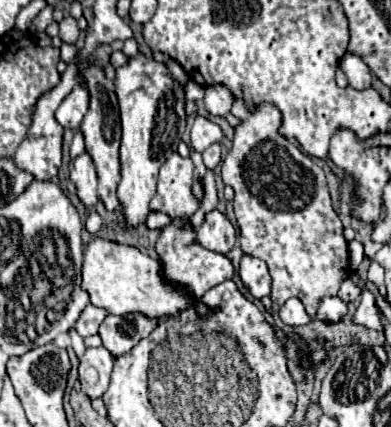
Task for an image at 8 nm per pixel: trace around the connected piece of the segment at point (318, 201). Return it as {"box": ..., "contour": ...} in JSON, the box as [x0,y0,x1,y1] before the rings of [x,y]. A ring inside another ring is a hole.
{"box":[222,100,352,316],"contour":[[[236,100],[232,114],[236,114],[242,124],[236,128],[234,146],[222,162],[222,180],[236,192],[234,212],[240,226],[242,250],[244,254],[258,256],[268,264],[272,278],[272,310],[278,310],[288,298],[296,296],[304,304],[306,312],[314,316],[318,302],[326,296],[336,296],[342,280],[352,274],[348,264],[348,242],[342,234],[342,222],[332,208],[324,170],[318,168],[310,156],[298,150],[290,140],[278,134],[282,114],[276,106],[260,104],[256,110],[248,110],[242,100]]]}

